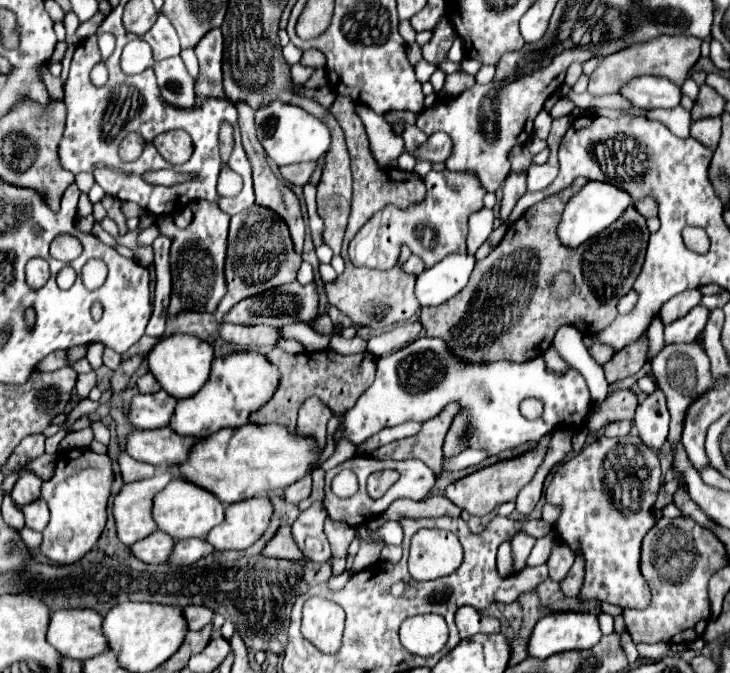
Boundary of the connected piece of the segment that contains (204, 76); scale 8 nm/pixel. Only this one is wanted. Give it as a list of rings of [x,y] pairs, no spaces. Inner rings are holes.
[[[220,28],[206,34],[196,44],[194,52],[196,52],[198,64],[200,64],[200,78],[198,78],[198,84],[196,84],[196,100],[206,100],[210,96],[224,98],[224,90],[222,90],[222,32],[220,32]]]

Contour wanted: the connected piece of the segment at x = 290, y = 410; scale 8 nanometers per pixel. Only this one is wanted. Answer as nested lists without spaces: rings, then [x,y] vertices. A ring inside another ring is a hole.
[[[276,346],[272,352],[266,354],[266,358],[280,368],[282,380],[280,380],[280,386],[278,386],[276,394],[272,396],[272,400],[268,400],[266,406],[262,406],[258,412],[254,412],[250,416],[250,420],[256,424],[270,424],[270,422],[284,424],[290,430],[296,428],[298,410],[306,398],[318,396],[334,414],[342,414],[342,412],[346,412],[346,408],[352,408],[356,404],[356,400],[362,396],[362,392],[372,384],[374,372],[376,372],[376,356],[372,356],[370,352],[342,356],[332,350],[320,350],[320,352],[312,352],[312,354],[302,352],[302,354],[292,356]]]

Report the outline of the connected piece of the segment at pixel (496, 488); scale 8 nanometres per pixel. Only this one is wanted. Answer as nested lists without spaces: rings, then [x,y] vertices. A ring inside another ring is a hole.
[[[544,436],[534,448],[530,448],[528,452],[524,452],[524,454],[520,454],[516,458],[496,462],[492,466],[486,466],[486,468],[482,468],[478,472],[472,472],[472,474],[452,482],[446,488],[446,498],[450,498],[456,506],[468,510],[472,516],[484,516],[484,514],[490,514],[496,506],[500,506],[504,502],[514,502],[520,488],[524,488],[534,478],[538,466],[542,464],[542,460],[546,456],[546,450],[548,450],[548,444],[550,444],[550,438],[552,436]]]

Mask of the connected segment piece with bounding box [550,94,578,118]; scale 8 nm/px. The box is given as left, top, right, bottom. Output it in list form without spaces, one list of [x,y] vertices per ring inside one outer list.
[[[564,94],[556,104],[554,104],[554,108],[550,110],[550,116],[552,118],[560,118],[560,116],[570,116],[574,110],[576,110],[578,106]]]

